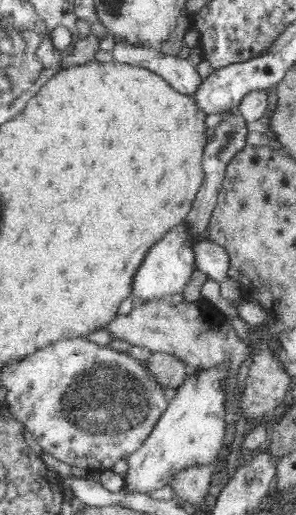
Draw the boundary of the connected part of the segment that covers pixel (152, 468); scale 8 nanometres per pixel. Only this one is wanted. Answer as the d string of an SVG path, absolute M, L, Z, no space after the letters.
M223 359L201 371L187 371L173 399L167 401L165 411L153 425L141 447L135 449L122 469L124 487L150 495L169 485L169 479L185 467L195 463L213 463L225 433L225 398L228 397L228 381L232 376L232 361Z

